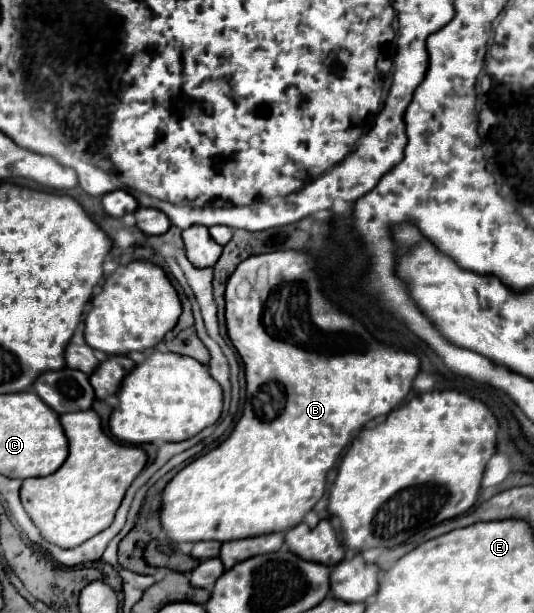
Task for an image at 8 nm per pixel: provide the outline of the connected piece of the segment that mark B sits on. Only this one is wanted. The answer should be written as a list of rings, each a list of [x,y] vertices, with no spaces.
[[[287,250],[287,252],[271,252],[271,254],[259,254],[259,256],[247,258],[245,262],[241,262],[241,266],[237,266],[237,270],[229,278],[225,302],[227,302],[227,310],[225,310],[227,336],[245,364],[247,402],[243,408],[243,416],[237,420],[233,432],[217,448],[213,448],[211,452],[195,458],[191,464],[181,468],[167,482],[167,486],[161,492],[161,508],[159,508],[161,526],[167,532],[169,540],[177,542],[177,544],[179,542],[201,542],[201,540],[229,542],[229,540],[241,540],[241,538],[255,538],[255,536],[263,536],[263,534],[285,532],[285,530],[301,524],[305,514],[325,494],[325,476],[327,476],[329,468],[335,464],[339,452],[349,444],[351,432],[359,430],[363,424],[371,422],[377,416],[389,414],[409,394],[411,384],[413,384],[415,376],[419,374],[419,358],[415,354],[407,354],[403,350],[381,346],[363,330],[363,326],[359,322],[347,318],[329,300],[325,300],[325,296],[319,292],[319,280],[315,278],[315,274],[311,270],[311,258],[305,254]]]

